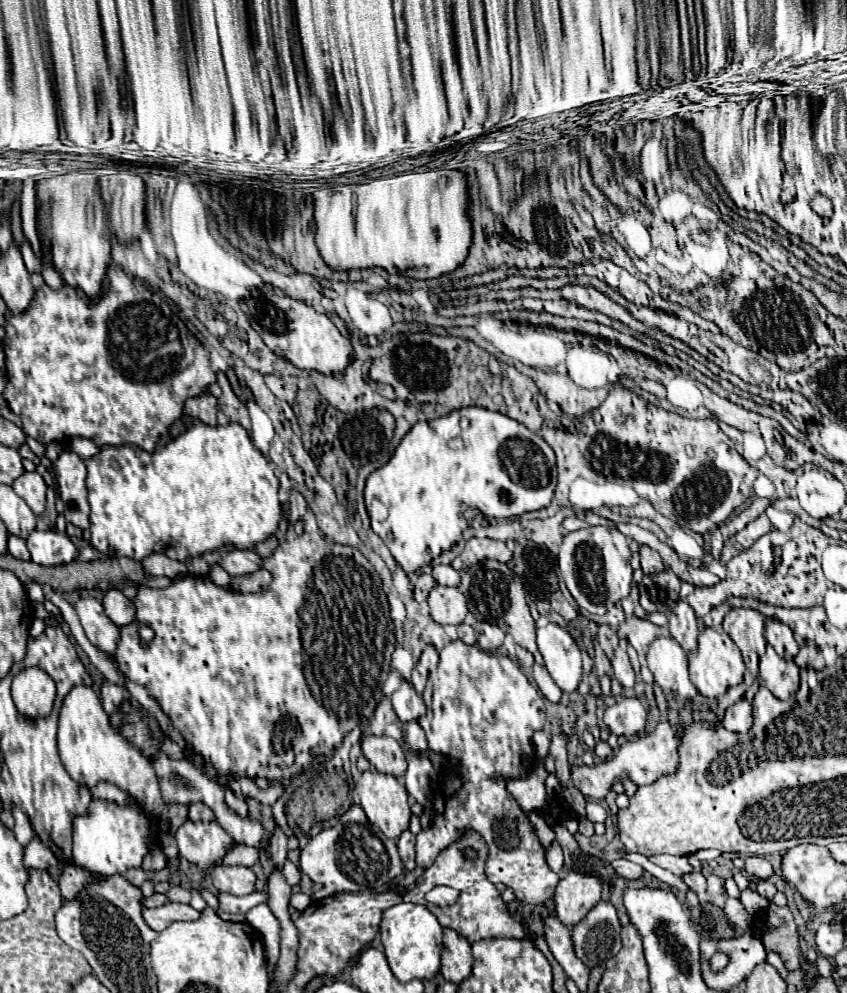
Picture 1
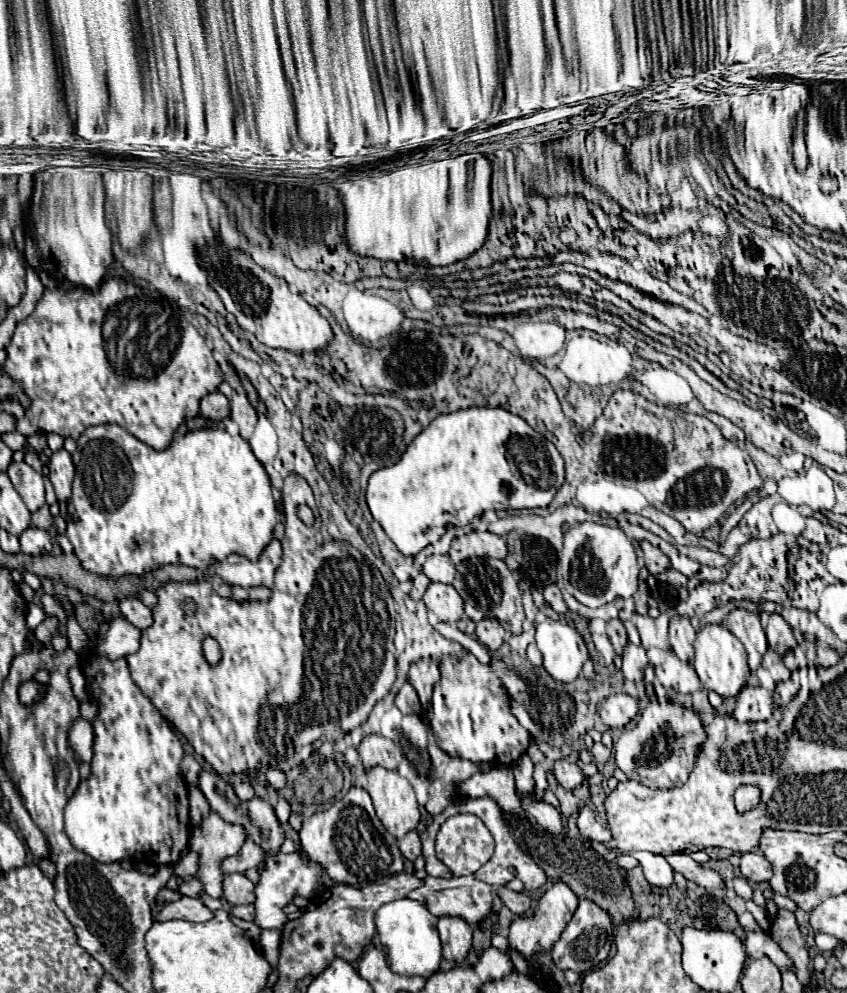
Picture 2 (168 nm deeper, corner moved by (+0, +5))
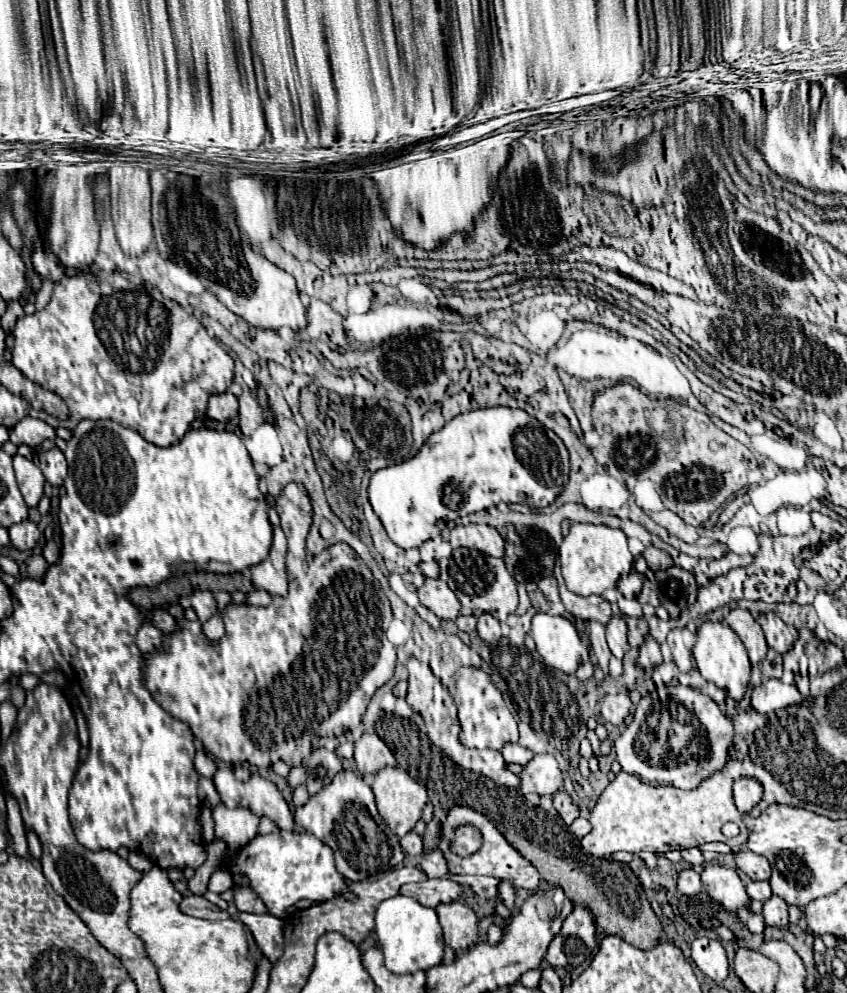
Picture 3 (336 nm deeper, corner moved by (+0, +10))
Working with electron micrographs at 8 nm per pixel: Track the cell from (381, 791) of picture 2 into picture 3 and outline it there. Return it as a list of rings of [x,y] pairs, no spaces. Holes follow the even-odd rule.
[[[384,767],[380,773],[376,773],[372,791],[376,795],[376,805],[378,805],[382,819],[388,823],[392,833],[398,837],[404,837],[408,831],[414,829],[414,825],[422,817],[422,811],[428,803],[426,787],[418,785],[404,769],[398,769],[398,767]]]

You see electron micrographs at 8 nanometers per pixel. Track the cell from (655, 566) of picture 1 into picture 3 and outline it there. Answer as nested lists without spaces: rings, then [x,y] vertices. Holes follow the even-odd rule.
[[[648,547],[644,551],[644,559],[652,571],[664,571],[664,569],[674,565],[672,557],[668,553],[664,553],[662,549],[656,549],[656,547]]]

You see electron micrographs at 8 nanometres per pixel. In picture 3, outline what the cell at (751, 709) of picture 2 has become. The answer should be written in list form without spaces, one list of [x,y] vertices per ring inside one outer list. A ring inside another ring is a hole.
[[[764,679],[762,685],[752,689],[752,707],[758,713],[772,713],[790,705],[800,705],[804,697],[796,685],[788,685],[782,679]]]

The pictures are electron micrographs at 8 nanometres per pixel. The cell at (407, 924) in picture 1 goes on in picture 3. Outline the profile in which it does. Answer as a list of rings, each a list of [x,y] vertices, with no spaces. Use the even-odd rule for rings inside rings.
[[[396,895],[380,903],[376,911],[376,935],[386,959],[386,969],[396,975],[426,971],[442,963],[444,939],[438,915],[432,907],[424,907],[412,897]]]

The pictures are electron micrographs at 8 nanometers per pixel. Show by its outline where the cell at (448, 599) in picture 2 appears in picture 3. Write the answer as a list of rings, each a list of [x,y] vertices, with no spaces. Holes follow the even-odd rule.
[[[426,579],[418,589],[418,599],[424,607],[436,613],[440,619],[454,621],[460,615],[460,601],[452,589],[440,579]]]

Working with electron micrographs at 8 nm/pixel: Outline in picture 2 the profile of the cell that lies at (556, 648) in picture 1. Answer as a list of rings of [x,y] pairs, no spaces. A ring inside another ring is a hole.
[[[546,618],[536,624],[536,644],[544,656],[544,668],[554,680],[568,684],[578,678],[588,650],[572,626]]]

